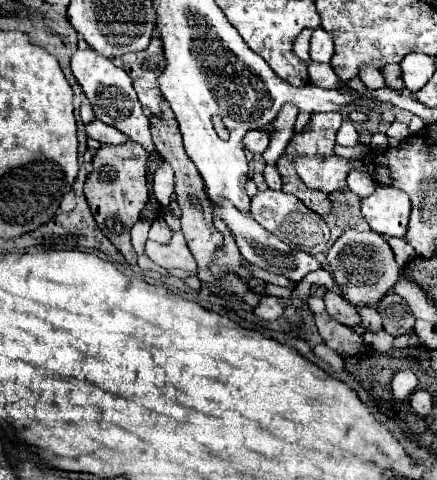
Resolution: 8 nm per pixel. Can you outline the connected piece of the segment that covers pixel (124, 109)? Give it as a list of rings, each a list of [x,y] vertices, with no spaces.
[[[77,49],[71,57],[71,69],[73,69],[73,75],[77,79],[77,83],[81,85],[83,93],[87,95],[87,99],[91,101],[91,107],[93,107],[93,113],[97,119],[105,121],[107,125],[111,127],[117,127],[119,131],[123,131],[125,135],[129,135],[133,141],[141,143],[149,153],[155,151],[153,143],[151,143],[151,133],[149,133],[149,119],[147,115],[143,113],[143,107],[133,91],[133,83],[131,83],[131,77],[115,67],[111,63],[111,59],[99,55],[97,51],[93,49]]]

